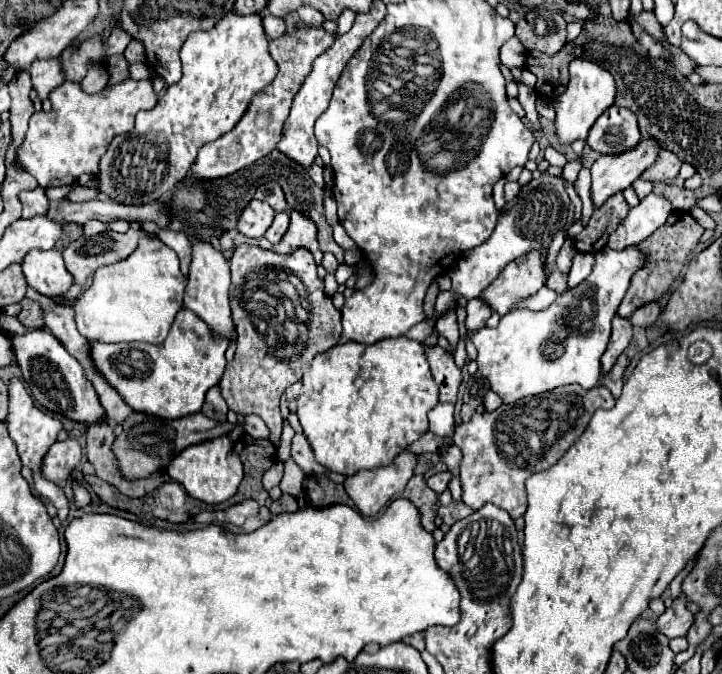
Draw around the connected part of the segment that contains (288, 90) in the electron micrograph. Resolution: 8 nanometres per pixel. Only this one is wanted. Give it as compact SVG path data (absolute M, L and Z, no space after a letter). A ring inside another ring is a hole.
M300 26L294 32L286 32L284 36L270 40L268 52L272 54L274 62L278 64L276 78L272 80L272 84L268 84L264 90L260 90L260 94L256 94L256 98L252 98L244 118L240 118L240 122L234 126L232 132L220 136L214 142L208 142L200 148L198 158L192 164L188 178L196 178L196 180L226 178L228 174L234 174L234 172L254 164L256 160L268 156L274 150L274 146L280 142L284 120L288 118L296 92L300 90L304 78L312 70L312 62L316 60L318 54L326 52L334 44L334 40L336 40L336 34L330 34L324 28L316 28L316 26Z

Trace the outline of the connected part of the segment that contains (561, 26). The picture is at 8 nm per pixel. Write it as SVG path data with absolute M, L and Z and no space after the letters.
M530 10L516 22L516 36L526 50L556 54L566 44L566 20L554 10Z

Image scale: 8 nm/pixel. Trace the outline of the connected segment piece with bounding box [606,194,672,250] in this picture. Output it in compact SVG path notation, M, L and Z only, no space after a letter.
M648 194L636 208L628 212L618 230L608 236L606 246L620 250L636 242L642 242L654 230L658 230L658 226L662 226L670 214L672 214L672 204L666 198Z

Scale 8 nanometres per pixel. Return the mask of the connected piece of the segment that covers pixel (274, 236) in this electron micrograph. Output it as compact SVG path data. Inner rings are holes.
M280 212L280 214L276 214L276 218L274 218L272 226L270 226L270 228L268 228L268 232L264 234L264 236L268 238L268 242L272 242L272 244L280 242L280 240L282 240L282 236L286 234L286 230L288 230L288 222L290 222L288 212Z

